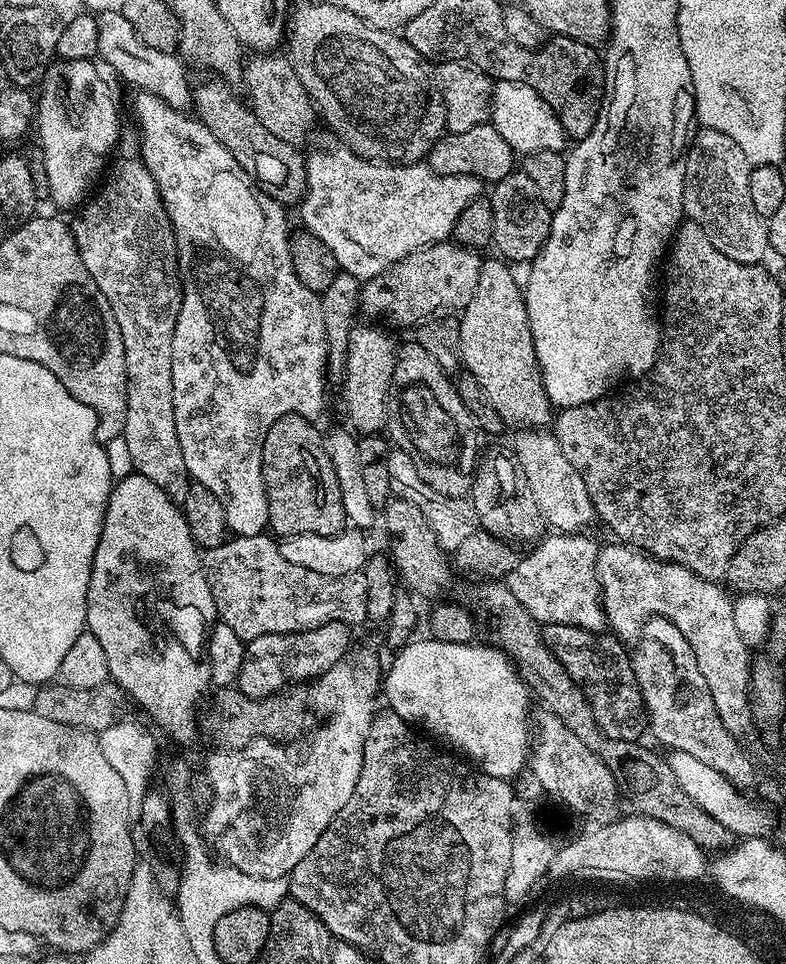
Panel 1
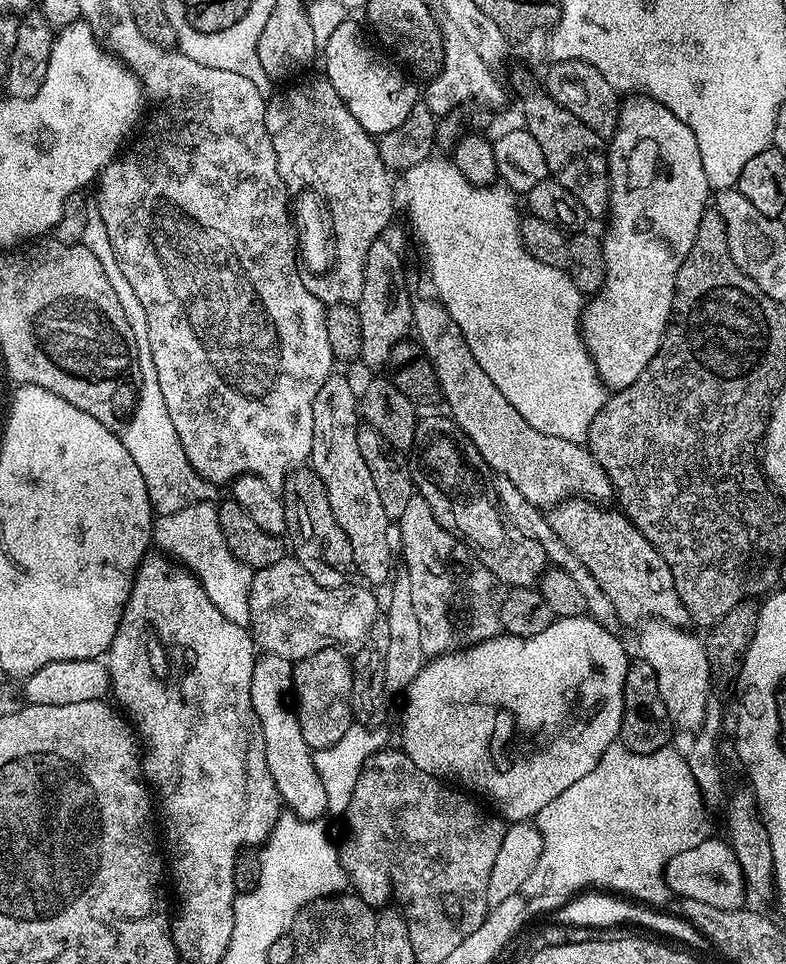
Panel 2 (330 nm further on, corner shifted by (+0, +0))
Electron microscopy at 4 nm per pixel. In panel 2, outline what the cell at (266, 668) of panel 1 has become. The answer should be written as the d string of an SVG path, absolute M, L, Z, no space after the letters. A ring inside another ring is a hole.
M339 648L318 650L292 665L292 691L296 696L294 711L302 738L306 738L309 749L315 750L334 746L346 730L354 723L350 694L352 693L352 661L349 653Z

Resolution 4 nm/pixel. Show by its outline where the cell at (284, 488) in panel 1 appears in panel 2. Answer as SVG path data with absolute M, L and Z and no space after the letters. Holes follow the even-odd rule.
M301 466L289 472L282 493L290 541L290 552L297 562L318 582L318 586L340 588L349 583L348 571L353 571L350 538L346 538L346 530L338 526L334 518L334 510L330 510L330 498L326 498L326 486L322 486L322 478L311 466Z

